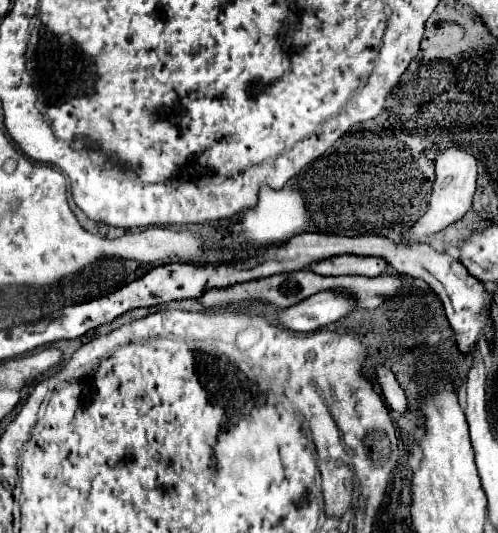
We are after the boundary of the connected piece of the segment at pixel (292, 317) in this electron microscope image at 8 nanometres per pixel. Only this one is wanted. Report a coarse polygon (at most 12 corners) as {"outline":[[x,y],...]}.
{"outline":[[319,292],[277,312],[293,332],[317,332],[355,306]]}

